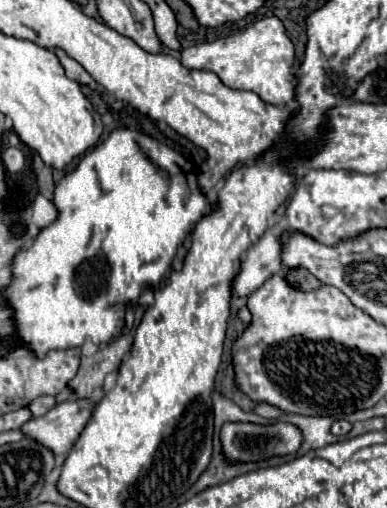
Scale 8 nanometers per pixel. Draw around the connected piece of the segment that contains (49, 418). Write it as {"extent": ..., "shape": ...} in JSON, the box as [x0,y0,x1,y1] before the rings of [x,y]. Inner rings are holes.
{"extent":[21,398,93,454],"shape":[[[87,398],[61,402],[45,416],[29,420],[21,430],[33,440],[39,440],[39,444],[51,448],[55,454],[67,454],[91,420],[91,412],[93,402]]]}

